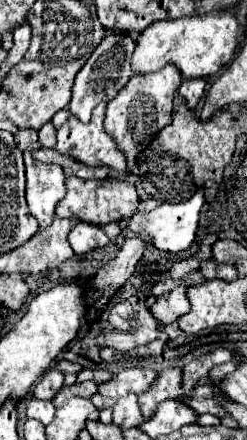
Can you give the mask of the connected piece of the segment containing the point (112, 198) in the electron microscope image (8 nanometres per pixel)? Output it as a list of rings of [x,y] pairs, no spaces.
[[[66,177],[66,197],[56,205],[58,217],[78,217],[80,221],[90,221],[98,225],[106,225],[110,221],[120,221],[122,217],[134,215],[138,209],[138,193],[136,187],[122,179],[80,179]]]

